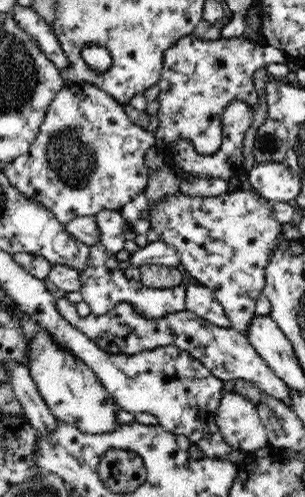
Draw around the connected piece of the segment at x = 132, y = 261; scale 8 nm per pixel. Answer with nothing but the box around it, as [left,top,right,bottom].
[121,240,180,268]

